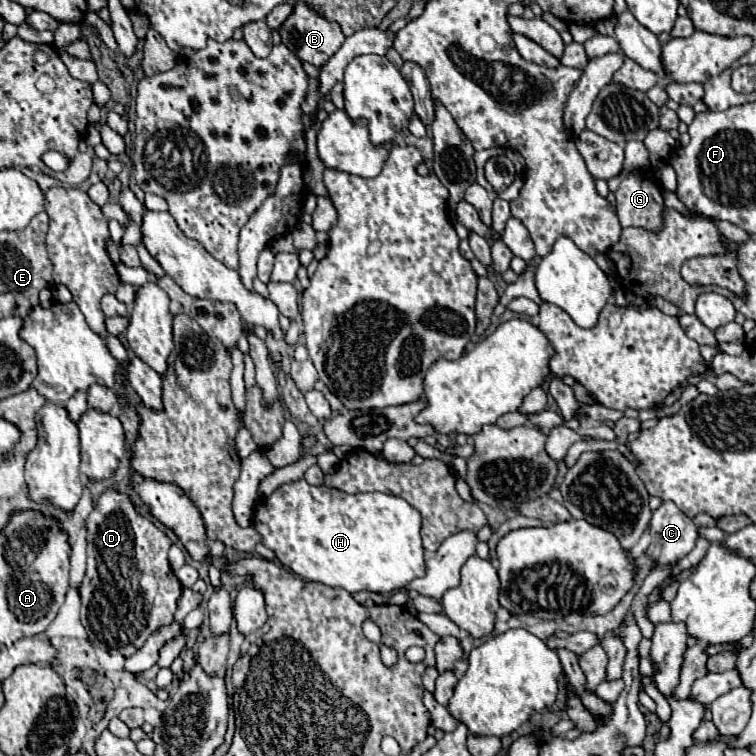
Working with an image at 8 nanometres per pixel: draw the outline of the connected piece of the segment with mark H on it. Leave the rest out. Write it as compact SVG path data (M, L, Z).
M303 478L279 486L271 496L257 506L253 528L261 534L261 542L275 552L279 562L297 576L321 582L325 586L339 586L347 592L379 592L389 594L407 586L413 578L425 574L425 558L421 546L421 514L403 498L383 492L347 494L337 488L311 486Z

